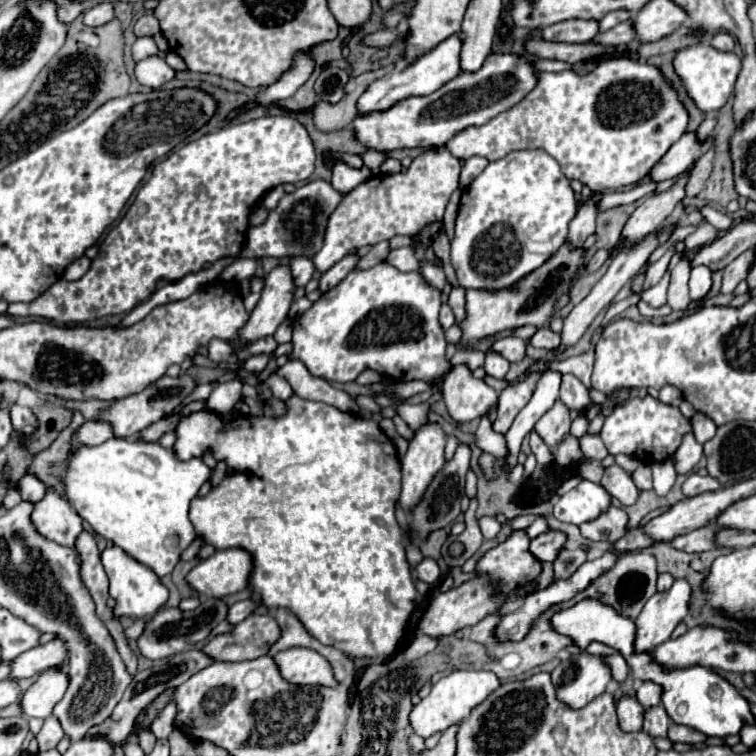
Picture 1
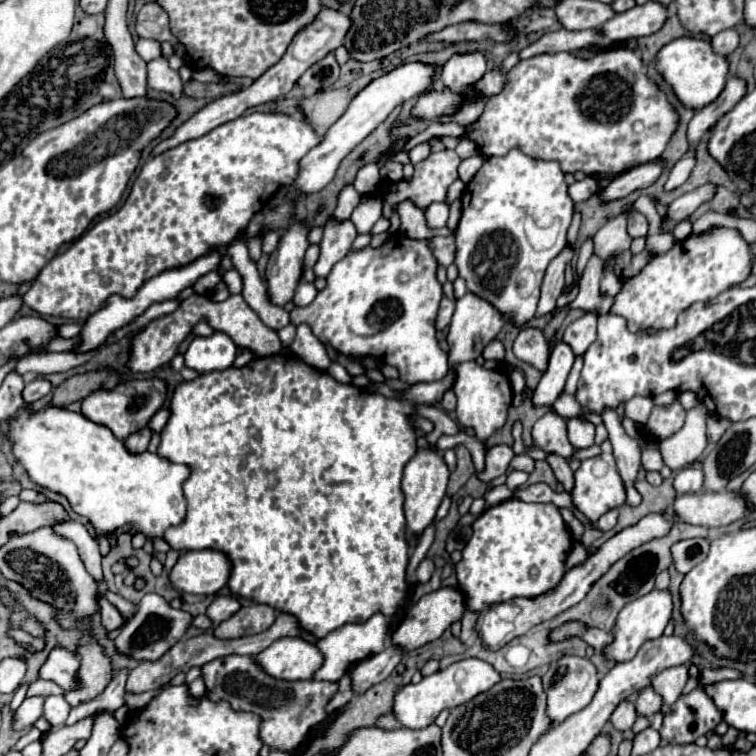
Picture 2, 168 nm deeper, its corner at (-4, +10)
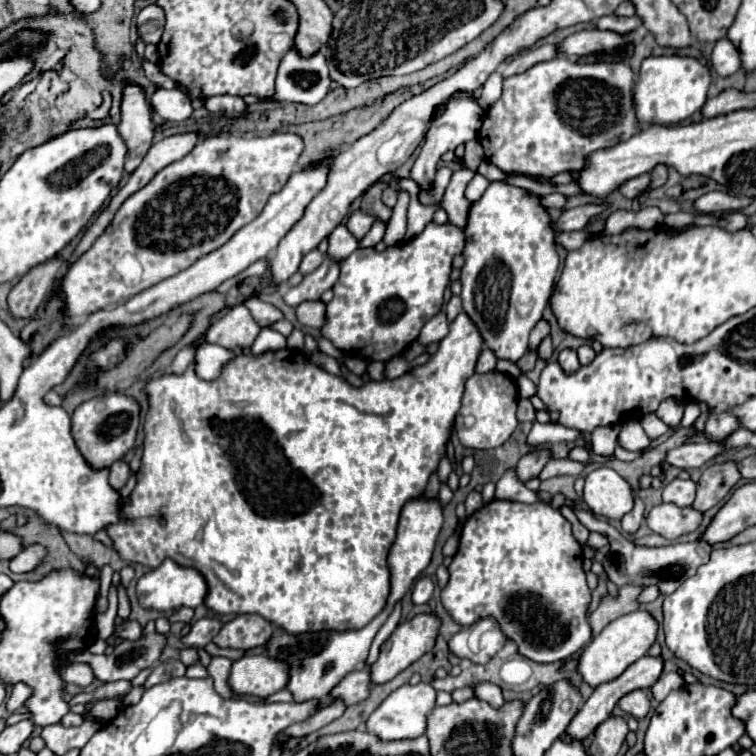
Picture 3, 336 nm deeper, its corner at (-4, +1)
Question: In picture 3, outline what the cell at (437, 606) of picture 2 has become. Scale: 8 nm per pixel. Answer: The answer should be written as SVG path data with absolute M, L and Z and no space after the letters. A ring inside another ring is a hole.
M418 614L412 620L402 622L392 636L386 640L380 650L380 658L374 662L374 666L370 666L370 674L372 674L372 682L374 684L384 684L388 680L392 680L396 674L400 674L404 668L408 668L410 664L414 664L418 658L422 658L424 654L428 654L438 638L442 620L436 614Z

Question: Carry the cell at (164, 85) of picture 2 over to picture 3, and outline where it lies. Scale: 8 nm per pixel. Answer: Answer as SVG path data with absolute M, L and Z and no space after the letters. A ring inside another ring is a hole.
M156 88L156 92L150 96L150 104L156 116L164 122L182 122L190 118L194 112L190 98L182 94L178 88L172 88L172 90Z

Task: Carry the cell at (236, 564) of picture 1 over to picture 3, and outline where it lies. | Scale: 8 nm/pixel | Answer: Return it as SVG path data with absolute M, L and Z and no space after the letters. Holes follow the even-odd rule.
M164 560L158 568L154 568L152 572L144 574L138 580L138 598L140 604L144 608L154 608L160 612L170 612L176 610L180 606L188 606L188 608L196 608L200 604L204 604L206 596L208 596L208 582L206 578L196 570L196 568L188 568L188 566L180 566L174 560Z

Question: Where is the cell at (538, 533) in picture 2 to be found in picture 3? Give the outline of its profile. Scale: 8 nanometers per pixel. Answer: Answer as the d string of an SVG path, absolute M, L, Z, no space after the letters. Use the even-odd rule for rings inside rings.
M492 500L488 504L484 504L480 510L476 510L464 524L462 534L460 534L460 548L456 552L456 556L452 558L452 564L448 566L450 570L450 580L446 584L446 588L442 590L442 604L444 608L450 612L450 616L460 624L460 626L470 626L474 624L478 618L486 618L492 616L496 618L496 622L500 624L502 632L512 638L518 644L518 652L534 662L560 662L570 658L572 654L584 650L590 640L592 640L592 628L588 624L586 618L586 608L590 604L590 588L586 584L586 574L582 568L582 546L578 544L578 540L572 534L572 524L552 506L546 506L542 502L534 502L534 504L522 504L522 502L508 502L508 500Z

